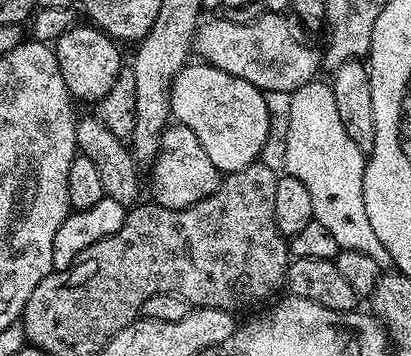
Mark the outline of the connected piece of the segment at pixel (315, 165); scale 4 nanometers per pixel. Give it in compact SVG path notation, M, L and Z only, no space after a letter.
M314 79L293 91L288 99L283 143L284 170L307 186L314 222L330 230L340 250L365 253L382 269L390 268L393 256L376 236L363 202L367 157L348 136L340 120L332 86L328 82Z

